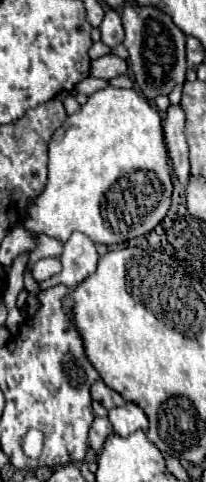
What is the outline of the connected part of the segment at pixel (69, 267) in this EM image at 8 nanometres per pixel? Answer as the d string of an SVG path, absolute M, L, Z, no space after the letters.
M73 232L61 254L63 270L57 276L41 282L41 290L51 288L55 284L77 288L87 276L91 276L97 270L97 260L99 260L99 254L95 250L95 244L85 234Z

